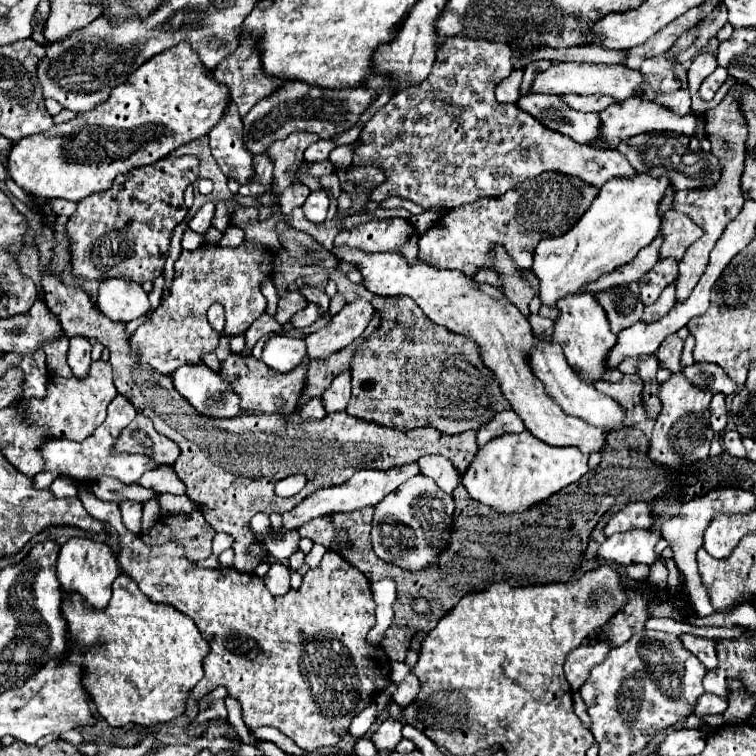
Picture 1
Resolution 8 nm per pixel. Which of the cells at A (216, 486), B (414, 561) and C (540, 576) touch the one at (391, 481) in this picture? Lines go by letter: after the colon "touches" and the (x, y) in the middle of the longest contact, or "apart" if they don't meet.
A: touches (371, 469)
B: touches (396, 489)
C: touches (346, 511)

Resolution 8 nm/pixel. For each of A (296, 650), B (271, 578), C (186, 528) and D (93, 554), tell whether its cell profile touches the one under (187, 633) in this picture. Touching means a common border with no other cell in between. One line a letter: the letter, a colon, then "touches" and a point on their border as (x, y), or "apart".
A: touches (182, 614)
B: apart
C: apart
D: touches (86, 600)

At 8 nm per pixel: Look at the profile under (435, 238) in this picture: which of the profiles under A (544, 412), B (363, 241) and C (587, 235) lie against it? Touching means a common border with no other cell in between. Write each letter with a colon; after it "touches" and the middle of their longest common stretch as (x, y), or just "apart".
A: touches (444, 268)
B: touches (417, 246)
C: touches (566, 231)

